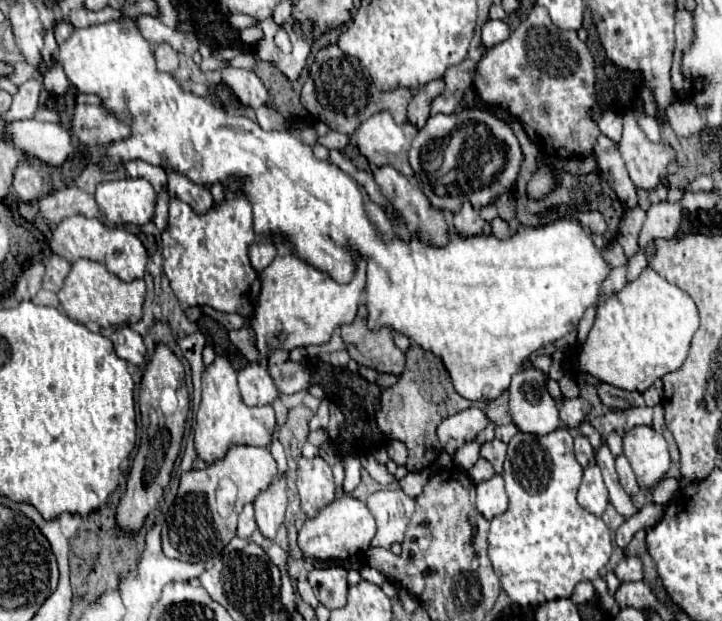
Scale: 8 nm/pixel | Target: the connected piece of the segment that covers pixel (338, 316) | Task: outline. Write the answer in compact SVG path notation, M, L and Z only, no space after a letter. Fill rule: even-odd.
M295 252L275 256L275 260L261 272L261 294L257 310L251 318L255 342L265 356L273 348L291 350L297 346L325 344L331 332L341 324L351 324L357 316L359 298L365 288L365 260L359 258L351 282L339 284L329 274L301 260Z

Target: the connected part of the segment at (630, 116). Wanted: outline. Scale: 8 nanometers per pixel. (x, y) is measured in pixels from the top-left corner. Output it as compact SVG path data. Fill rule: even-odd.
M627 110L621 118L623 136L619 140L619 150L625 168L637 188L651 190L661 184L661 178L667 174L667 164L675 158L675 150L665 144L653 144L641 130L633 110Z

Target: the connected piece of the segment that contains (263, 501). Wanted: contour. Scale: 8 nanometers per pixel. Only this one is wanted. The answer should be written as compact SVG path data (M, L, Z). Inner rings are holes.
M285 474L277 476L265 490L261 490L253 506L255 506L255 520L259 530L269 538L275 538L283 524L285 508L287 508Z

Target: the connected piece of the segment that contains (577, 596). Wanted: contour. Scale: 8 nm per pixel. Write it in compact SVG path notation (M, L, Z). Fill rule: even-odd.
M579 582L579 584L575 586L573 594L571 594L571 600L573 600L575 604L585 604L585 602L589 602L589 600L593 600L593 598L595 598L595 588L593 588L591 582Z

